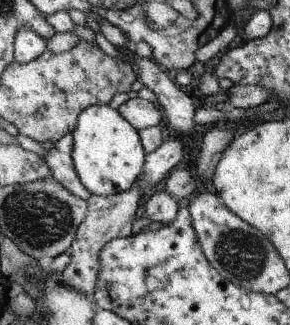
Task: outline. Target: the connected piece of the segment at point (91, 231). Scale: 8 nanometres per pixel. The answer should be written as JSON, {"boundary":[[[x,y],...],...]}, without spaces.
{"boundary":[[[139,179],[124,192],[112,196],[89,196],[88,212],[77,228],[75,239],[69,249],[71,253],[70,262],[64,269],[60,271],[61,281],[84,294],[87,294],[90,299],[95,291],[95,286],[98,281],[98,255],[103,245],[115,238],[127,237],[133,231],[131,227],[133,220],[136,219],[139,203],[143,199],[144,189],[140,184]]]}

